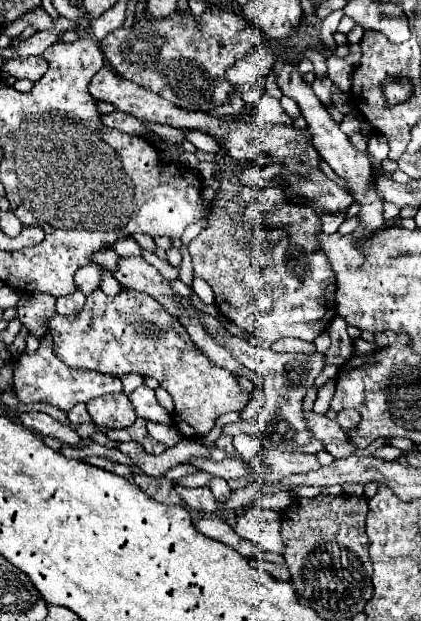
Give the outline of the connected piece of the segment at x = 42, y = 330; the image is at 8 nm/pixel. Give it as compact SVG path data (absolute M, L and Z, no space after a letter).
M26 293L20 297L20 301L16 305L18 319L22 319L24 327L38 341L46 339L50 333L48 321L56 315L54 303L56 303L56 299L46 293Z

